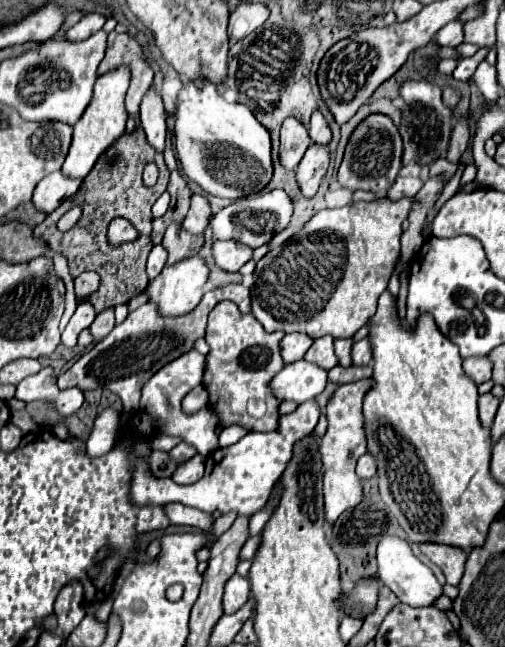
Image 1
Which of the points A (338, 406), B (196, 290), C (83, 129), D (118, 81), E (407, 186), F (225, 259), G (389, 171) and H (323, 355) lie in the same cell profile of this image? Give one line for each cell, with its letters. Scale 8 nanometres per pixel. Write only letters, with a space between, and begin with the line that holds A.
A
B
C D
E
F
G
H

